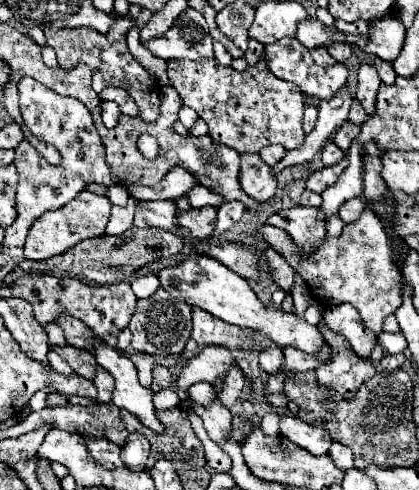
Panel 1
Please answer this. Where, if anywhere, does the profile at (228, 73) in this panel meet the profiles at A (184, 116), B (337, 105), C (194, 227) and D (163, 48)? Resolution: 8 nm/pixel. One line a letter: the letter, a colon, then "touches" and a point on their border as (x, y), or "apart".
A: touches (193, 109)
B: touches (300, 145)
C: apart
D: touches (190, 59)

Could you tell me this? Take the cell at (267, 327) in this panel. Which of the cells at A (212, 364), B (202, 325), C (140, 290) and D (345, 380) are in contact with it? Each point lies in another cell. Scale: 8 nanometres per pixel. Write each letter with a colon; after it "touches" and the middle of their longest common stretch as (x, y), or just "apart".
A: apart
B: touches (220, 319)
C: touches (159, 280)
D: touches (321, 333)

